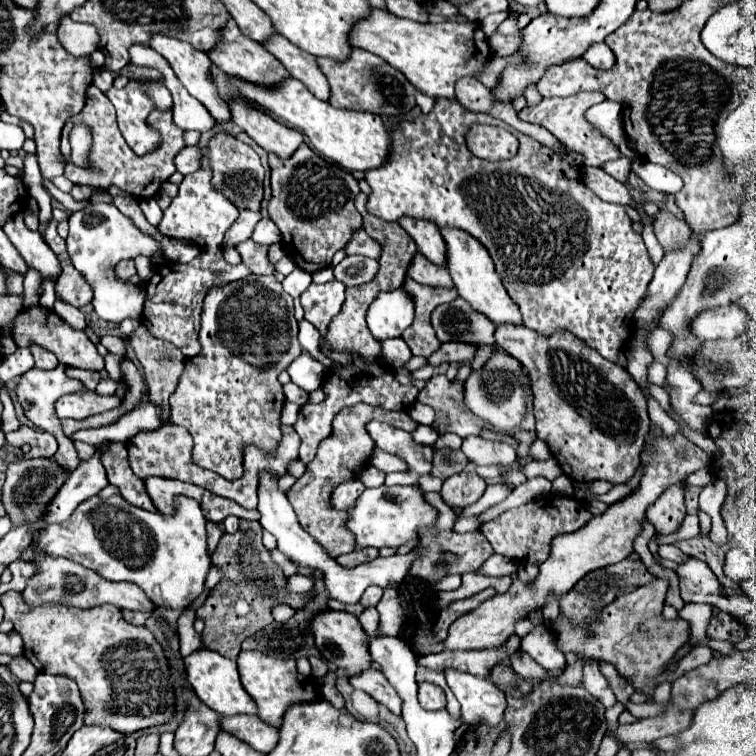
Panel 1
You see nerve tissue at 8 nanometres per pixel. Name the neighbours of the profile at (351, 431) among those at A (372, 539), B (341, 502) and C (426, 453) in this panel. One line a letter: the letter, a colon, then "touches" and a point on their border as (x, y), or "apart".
A: touches (350, 530)
B: touches (335, 489)
C: touches (388, 424)

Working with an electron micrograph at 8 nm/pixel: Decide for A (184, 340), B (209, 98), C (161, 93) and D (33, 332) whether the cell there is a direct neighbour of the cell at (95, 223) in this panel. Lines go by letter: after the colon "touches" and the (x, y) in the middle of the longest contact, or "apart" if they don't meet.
A: touches (144, 301)
B: apart
C: apart
D: apart

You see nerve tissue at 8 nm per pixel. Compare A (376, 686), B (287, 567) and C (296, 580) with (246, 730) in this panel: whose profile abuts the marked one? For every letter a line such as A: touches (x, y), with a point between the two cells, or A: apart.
A: apart
B: apart
C: apart

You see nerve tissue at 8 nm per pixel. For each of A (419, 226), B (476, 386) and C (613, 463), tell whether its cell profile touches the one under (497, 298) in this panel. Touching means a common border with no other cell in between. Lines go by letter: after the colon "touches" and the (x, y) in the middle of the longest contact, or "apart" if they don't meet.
A: touches (444, 245)
B: apart
C: touches (509, 324)

